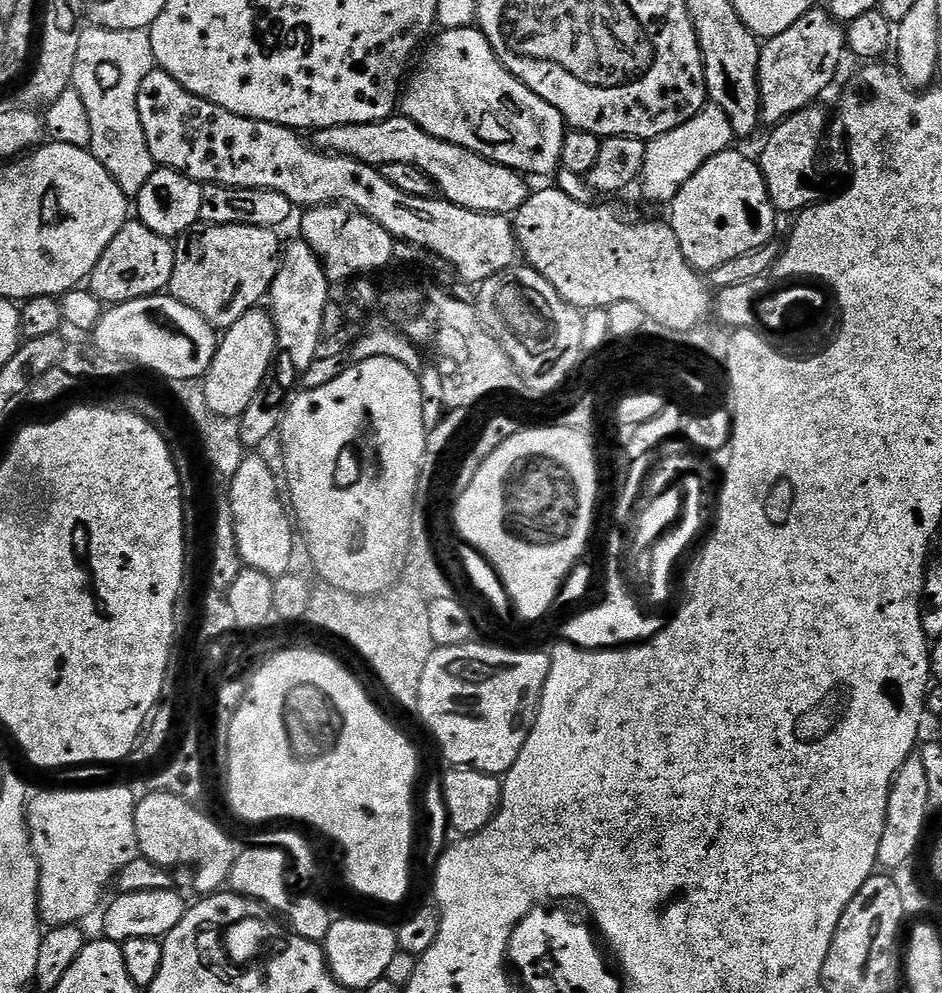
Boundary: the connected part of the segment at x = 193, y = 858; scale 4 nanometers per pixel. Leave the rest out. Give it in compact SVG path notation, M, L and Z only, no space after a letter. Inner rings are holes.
M149 792L136 802L136 833L141 856L164 868L180 870L183 864L196 867L196 888L200 894L221 891L228 884L228 875L238 855L238 847L190 800L169 792Z

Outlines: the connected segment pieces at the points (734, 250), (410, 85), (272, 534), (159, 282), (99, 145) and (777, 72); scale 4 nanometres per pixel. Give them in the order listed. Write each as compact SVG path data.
M736 151L714 154L714 158L707 160L698 174L694 174L694 178L690 178L690 182L678 190L670 205L670 223L678 238L678 246L688 265L701 274L713 272L722 266L722 262L730 262L730 258L738 258L738 254L746 254L746 250L758 250L775 237L772 235L776 232L778 213L772 207L772 199L768 197L768 187L764 175L760 173L759 163L753 157L751 160Z
M479 27L445 28L439 34L441 36L436 41L433 39L427 45L428 53L425 54L420 69L411 73L403 89L403 116L413 120L434 138L442 138L466 150L474 150L479 156L492 160L495 164L513 168L515 172L529 177L551 177L560 168L562 142L566 131L564 115L554 110L550 102L538 98L534 90L530 90L517 76L510 74L510 70L506 70Z
M260 454L245 455L236 476L230 480L230 499L238 534L238 550L247 567L277 578L290 573L294 520L285 501L279 500L282 488L281 485L280 488L276 485L276 476L272 473L271 466L256 455Z
M139 218L129 219L122 230L106 246L102 258L94 266L86 281L88 291L105 306L125 304L128 300L137 300L143 296L155 296L167 289L174 274L176 244L169 237L154 234Z
M85 27L80 32L78 42L78 62L74 66L72 87L82 96L89 115L92 144L90 151L102 166L118 182L122 194L134 198L150 182L150 174L158 167L155 158L150 154L150 146L146 146L146 134L142 130L142 122L138 118L138 88L142 86L142 78L154 71L152 47L147 31L110 30L109 28Z
M823 7L811 8L790 30L765 39L758 62L760 87L760 118L765 125L775 126L804 108L813 107L816 100L832 84L840 59L846 56L846 28L833 20L831 11Z

